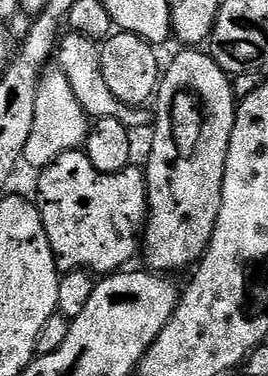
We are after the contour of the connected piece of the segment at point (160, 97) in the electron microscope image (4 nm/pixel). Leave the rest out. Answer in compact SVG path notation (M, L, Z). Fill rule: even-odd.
M182 50L174 57L169 69L164 72L160 83L157 87L156 103L158 102L158 116L153 121L154 141L150 144L150 161L144 167L144 175L146 177L146 192L150 196L150 210L148 219L144 229L144 260L151 264L149 267L158 274L174 274L170 272L178 272L181 268L197 265L202 257L206 254L206 249L210 247L210 240L214 237L214 227L218 221L220 214L220 206L222 205L222 183L224 182L224 170L226 169L226 159L228 158L228 146L232 138L232 130L234 129L234 114L236 111L236 97L231 77L218 65L213 56L202 50Z

